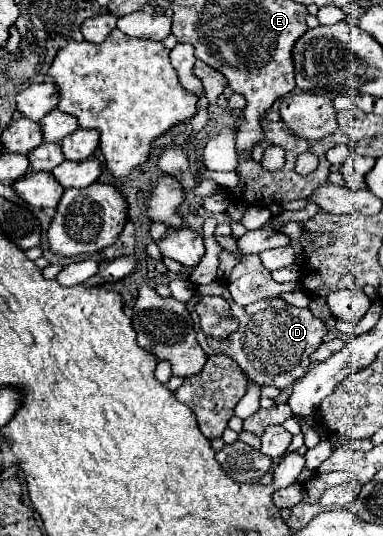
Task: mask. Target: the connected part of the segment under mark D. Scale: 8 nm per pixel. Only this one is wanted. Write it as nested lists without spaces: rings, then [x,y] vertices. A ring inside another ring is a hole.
[[[213,280],[211,284],[197,286],[195,290],[197,292],[191,296],[186,308],[191,313],[194,321],[197,342],[199,342],[199,346],[203,348],[203,352],[207,356],[223,352],[241,366],[241,370],[251,378],[251,382],[265,384],[265,386],[275,386],[275,388],[287,388],[295,380],[299,380],[303,374],[307,374],[307,370],[311,366],[309,354],[317,350],[317,346],[323,342],[323,336],[327,332],[325,324],[319,322],[319,318],[315,318],[309,312],[309,308],[289,306],[279,296],[277,298],[259,300],[259,302],[243,308],[243,306],[238,306],[231,300],[227,284],[221,282],[221,280]],[[201,294],[217,294],[217,296],[227,298],[232,313],[239,320],[237,331],[228,337],[226,344],[222,344],[222,341],[220,343],[219,340],[214,338],[207,338],[203,334],[199,324],[199,317],[195,314],[195,305]]]

